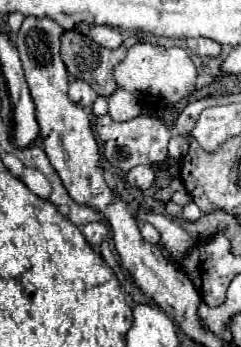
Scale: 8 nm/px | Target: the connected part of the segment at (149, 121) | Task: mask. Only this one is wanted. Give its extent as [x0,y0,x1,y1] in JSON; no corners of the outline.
[95,114,171,172]

